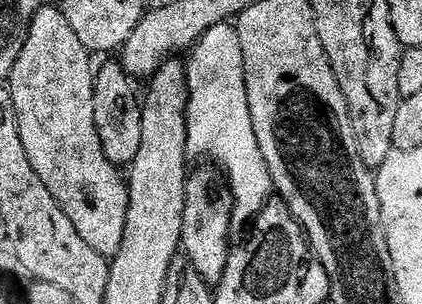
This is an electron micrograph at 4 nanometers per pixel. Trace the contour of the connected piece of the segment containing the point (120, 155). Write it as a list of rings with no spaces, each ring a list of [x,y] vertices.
[[[108,59],[104,66],[95,70],[94,76],[94,123],[98,127],[98,139],[102,139],[102,151],[106,159],[117,167],[131,166],[132,161],[138,155],[138,147],[142,144],[142,101],[136,97],[137,82],[124,70],[123,64],[119,60]]]

